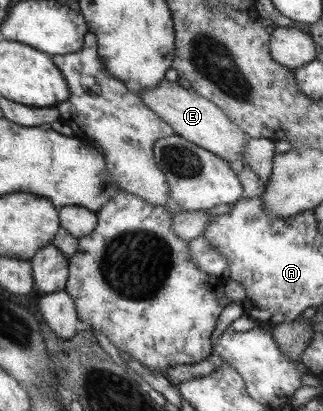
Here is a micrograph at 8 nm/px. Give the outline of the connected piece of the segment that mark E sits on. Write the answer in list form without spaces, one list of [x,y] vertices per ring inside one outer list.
[[[165,79],[159,85],[153,85],[151,89],[137,88],[137,94],[141,96],[145,106],[157,113],[157,116],[173,128],[175,134],[218,155],[234,166],[240,163],[239,159],[243,157],[248,135],[237,124],[229,120],[220,107],[195,92],[193,88],[186,89],[177,82]]]

